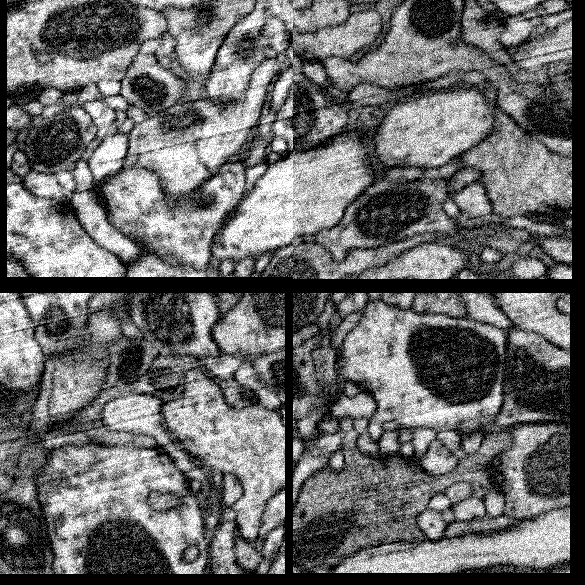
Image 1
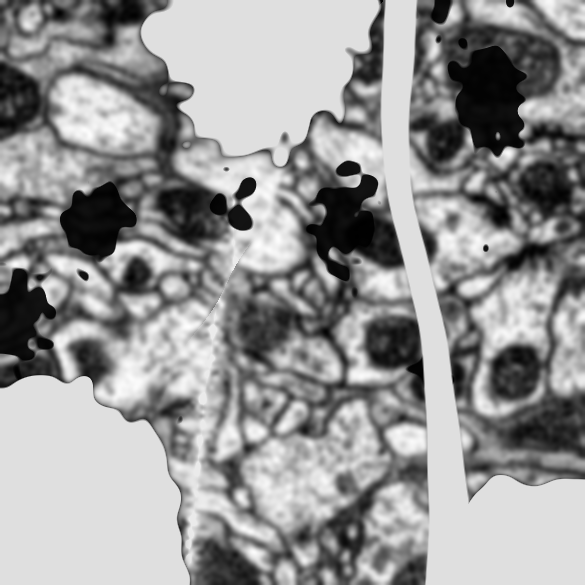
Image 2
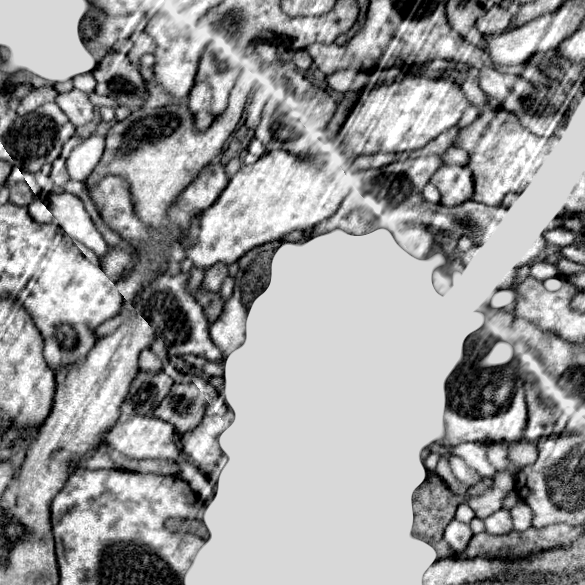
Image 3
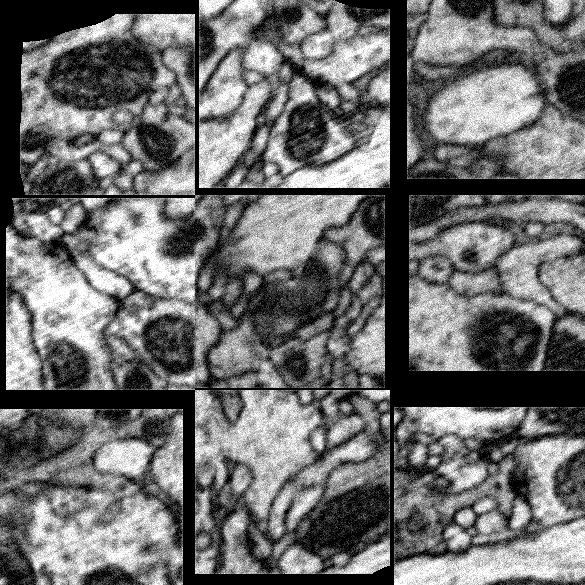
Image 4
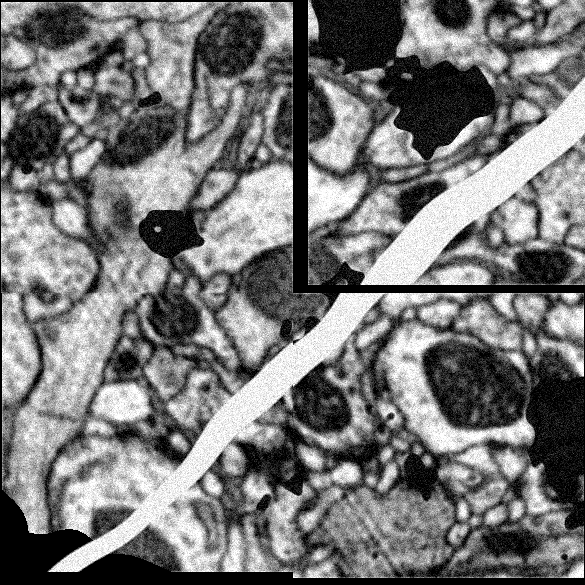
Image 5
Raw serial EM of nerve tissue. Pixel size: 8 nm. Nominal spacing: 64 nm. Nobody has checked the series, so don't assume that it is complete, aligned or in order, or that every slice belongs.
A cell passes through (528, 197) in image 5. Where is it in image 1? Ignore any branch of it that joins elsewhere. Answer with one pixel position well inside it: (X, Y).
(465, 177)

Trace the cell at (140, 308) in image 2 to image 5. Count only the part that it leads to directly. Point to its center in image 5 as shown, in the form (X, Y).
(483, 321)

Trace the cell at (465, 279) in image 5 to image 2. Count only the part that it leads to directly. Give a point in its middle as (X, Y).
(137, 265)

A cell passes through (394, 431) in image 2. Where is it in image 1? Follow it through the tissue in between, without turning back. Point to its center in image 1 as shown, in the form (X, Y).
(140, 413)

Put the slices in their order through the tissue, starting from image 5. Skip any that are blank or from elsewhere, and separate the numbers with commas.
5, 3, 1, 4, 2

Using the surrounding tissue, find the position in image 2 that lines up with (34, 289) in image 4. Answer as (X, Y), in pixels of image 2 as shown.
(552, 290)

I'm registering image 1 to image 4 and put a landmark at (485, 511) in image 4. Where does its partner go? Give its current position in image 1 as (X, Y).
(459, 500)

